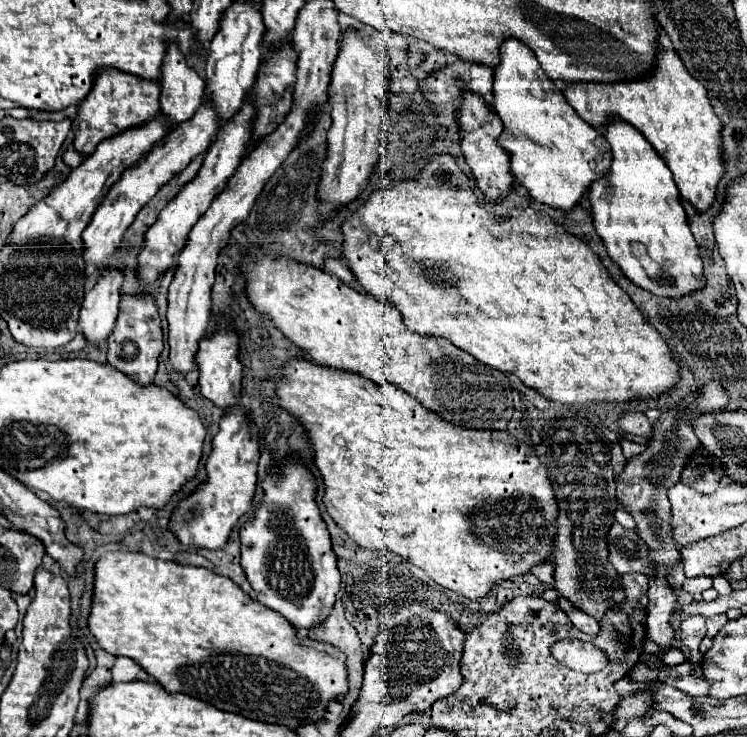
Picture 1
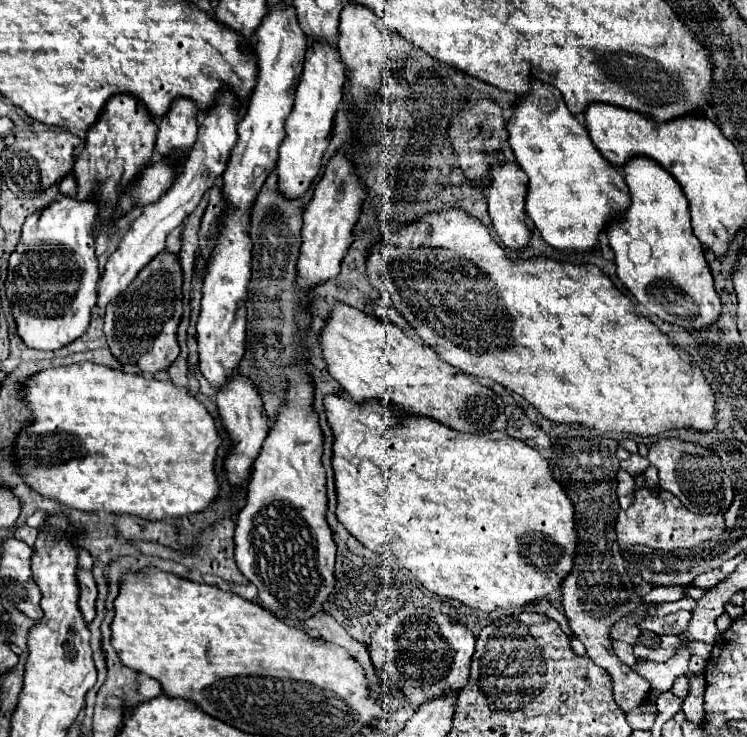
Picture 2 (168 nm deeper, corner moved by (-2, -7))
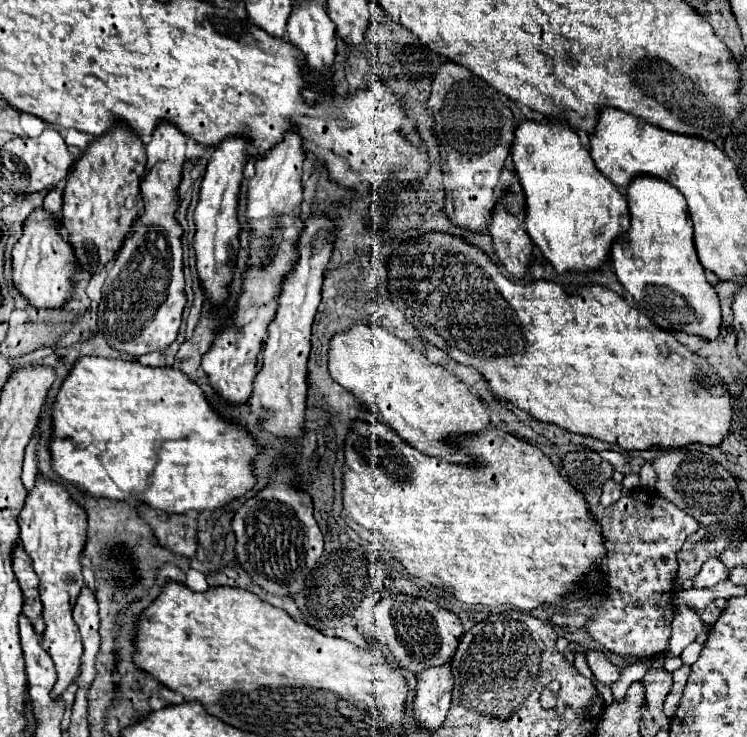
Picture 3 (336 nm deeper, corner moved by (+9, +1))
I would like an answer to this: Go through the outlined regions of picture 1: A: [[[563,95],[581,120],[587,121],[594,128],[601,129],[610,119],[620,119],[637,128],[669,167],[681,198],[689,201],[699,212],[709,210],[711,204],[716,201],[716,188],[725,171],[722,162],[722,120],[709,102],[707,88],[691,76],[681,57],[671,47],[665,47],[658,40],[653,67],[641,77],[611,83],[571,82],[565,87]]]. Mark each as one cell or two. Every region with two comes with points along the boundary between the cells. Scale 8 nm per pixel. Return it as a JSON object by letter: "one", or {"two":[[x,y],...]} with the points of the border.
{"A":"one"}

